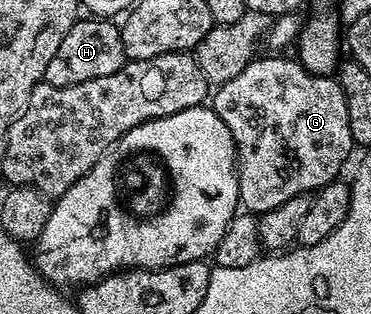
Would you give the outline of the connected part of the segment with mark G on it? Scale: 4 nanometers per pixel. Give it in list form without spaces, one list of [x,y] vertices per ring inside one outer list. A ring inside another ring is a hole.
[[[284,54],[268,55],[272,56],[257,59],[248,64],[238,78],[230,78],[230,82],[219,85],[210,100],[210,107],[226,122],[236,143],[240,204],[253,214],[268,212],[295,196],[307,196],[324,188],[341,175],[348,155],[354,151],[350,118],[346,114],[346,94],[342,94],[339,79],[315,76],[300,65],[299,59],[287,60]]]

